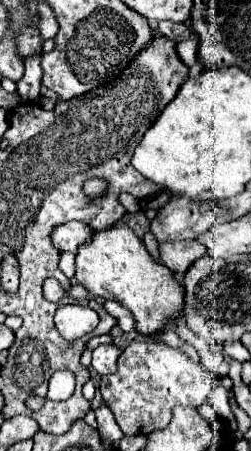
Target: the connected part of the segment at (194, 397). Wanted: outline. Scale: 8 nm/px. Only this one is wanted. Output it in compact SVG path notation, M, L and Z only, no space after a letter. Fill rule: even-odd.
M134 341L118 357L118 371L104 375L100 391L104 403L116 415L124 435L148 435L166 429L172 421L172 409L178 405L200 407L218 383L216 375L206 369L202 359L194 361L184 351L168 347L162 341Z

